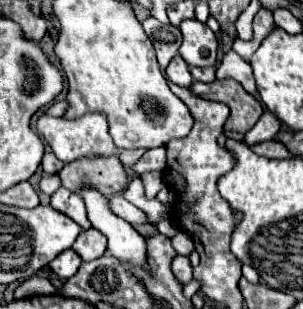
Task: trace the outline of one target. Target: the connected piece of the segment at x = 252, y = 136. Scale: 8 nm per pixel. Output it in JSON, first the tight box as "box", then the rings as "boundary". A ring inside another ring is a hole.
{"box":[245,111,279,147],"boundary":[[[265,111],[261,115],[261,119],[257,121],[257,125],[245,135],[245,143],[251,147],[255,143],[261,143],[261,141],[269,141],[275,137],[275,133],[279,131],[279,119],[275,115],[271,115],[269,111]]]}

